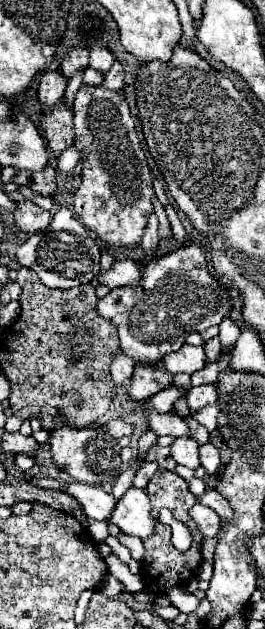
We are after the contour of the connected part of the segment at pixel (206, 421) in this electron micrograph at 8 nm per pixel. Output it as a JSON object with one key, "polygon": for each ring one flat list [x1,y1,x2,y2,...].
{"polygon":[[210,404,210,406,204,406,202,410,198,410,198,414,194,414,194,418,198,422,202,422,210,432,216,428,216,418,218,418,218,412,220,408,216,404]]}

